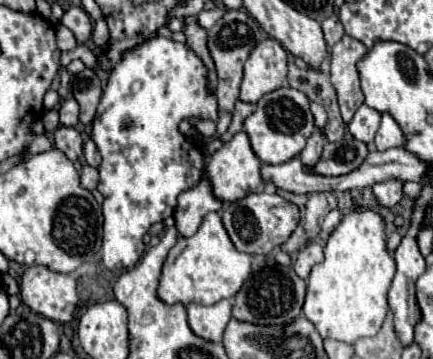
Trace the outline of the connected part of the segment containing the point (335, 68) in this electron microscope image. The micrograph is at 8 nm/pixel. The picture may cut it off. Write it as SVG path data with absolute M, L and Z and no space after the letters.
M344 34L340 42L332 48L332 66L330 66L330 80L338 92L338 104L342 112L342 120L348 124L356 112L364 104L364 92L360 88L360 74L356 64L368 54L368 48Z

